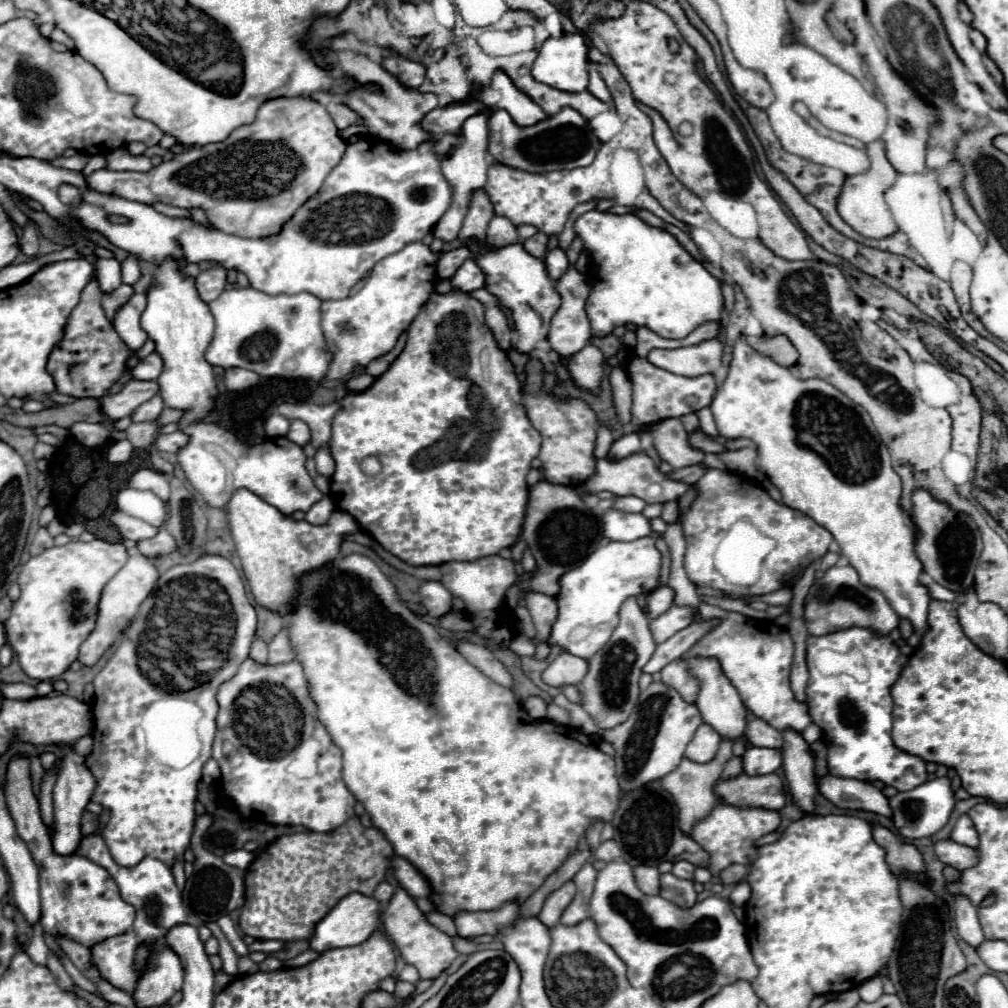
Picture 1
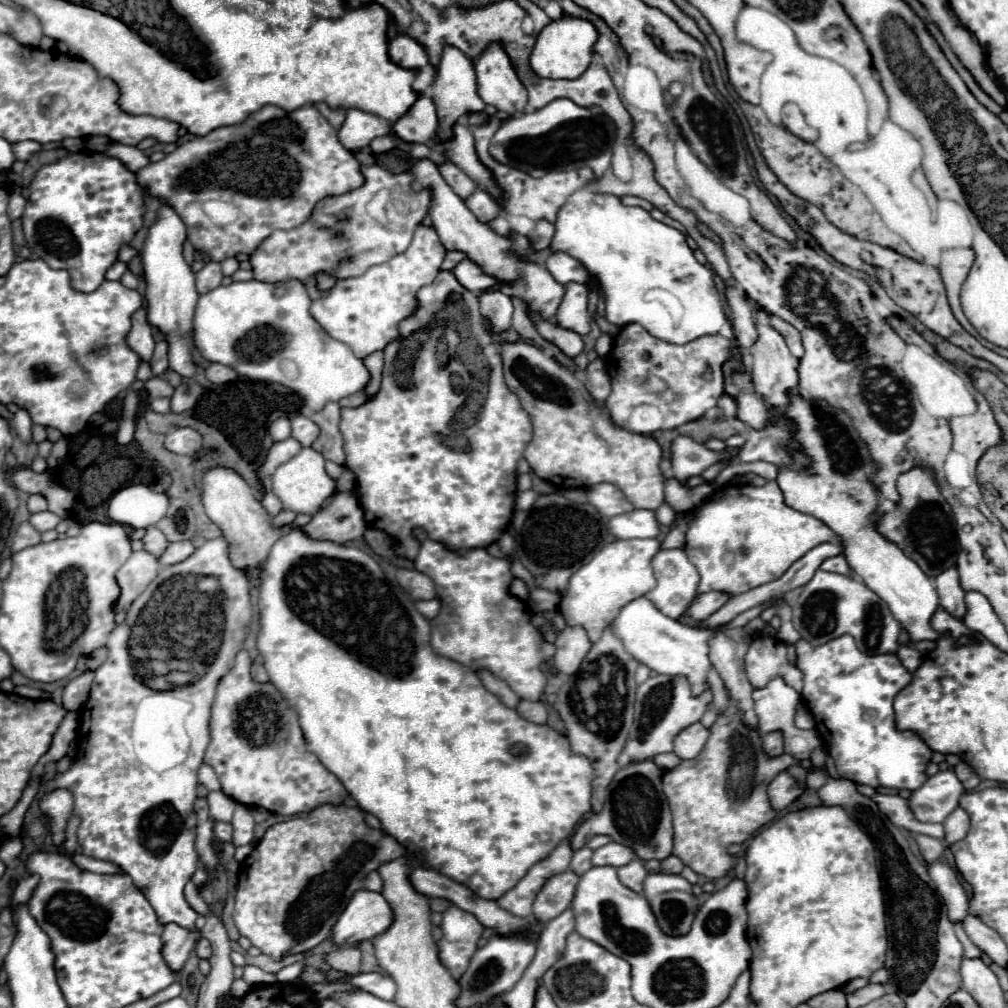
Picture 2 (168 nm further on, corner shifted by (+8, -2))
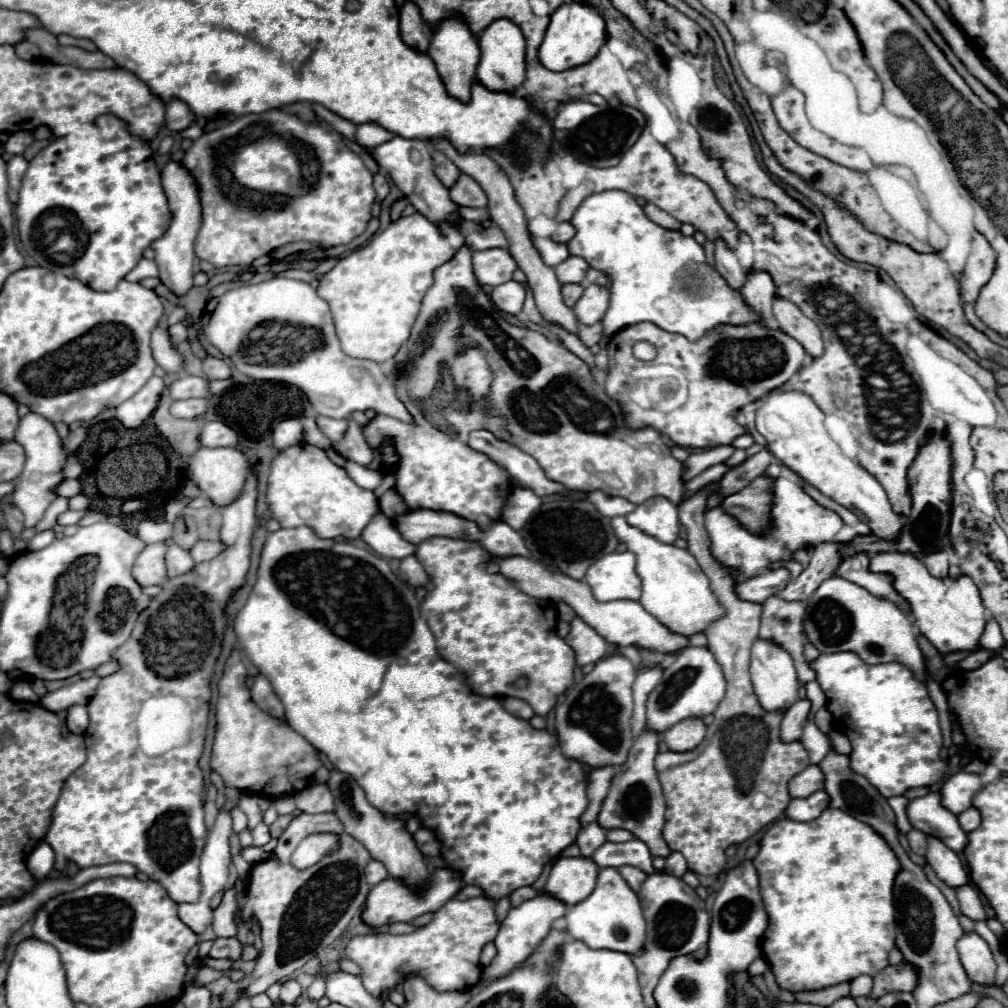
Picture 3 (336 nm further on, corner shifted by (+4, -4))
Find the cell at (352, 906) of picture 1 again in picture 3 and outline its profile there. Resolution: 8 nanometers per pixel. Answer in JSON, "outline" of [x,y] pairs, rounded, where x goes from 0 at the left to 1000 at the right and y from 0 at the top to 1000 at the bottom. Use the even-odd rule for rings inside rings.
{"outline":[[[445,861],[434,863],[428,869],[424,885],[410,885],[402,877],[398,877],[396,873],[384,871],[380,875],[376,875],[376,879],[368,881],[368,885],[362,893],[358,913],[366,921],[378,921],[378,919],[386,919],[386,917],[392,917],[392,915],[410,915],[414,909],[418,909],[422,905],[434,905],[443,893],[447,893],[455,885],[455,881],[457,881],[457,871],[455,871],[453,865],[449,865]]]}

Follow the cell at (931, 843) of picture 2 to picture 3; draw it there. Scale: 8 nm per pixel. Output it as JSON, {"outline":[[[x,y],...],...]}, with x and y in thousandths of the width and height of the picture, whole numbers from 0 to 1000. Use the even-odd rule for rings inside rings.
{"outline":[[[904,823],[904,825],[900,827],[900,833],[902,833],[902,839],[904,839],[904,843],[906,843],[908,847],[918,849],[918,845],[920,845],[920,827],[916,827],[916,825],[912,825],[912,823]]]}

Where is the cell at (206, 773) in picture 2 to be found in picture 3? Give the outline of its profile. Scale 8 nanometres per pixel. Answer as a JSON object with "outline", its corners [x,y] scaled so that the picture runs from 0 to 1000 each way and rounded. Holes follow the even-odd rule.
{"outline":[[[259,815],[259,817],[255,817],[255,821],[251,823],[251,837],[253,839],[261,839],[261,837],[265,837],[269,833],[269,829],[267,829],[267,821]]]}

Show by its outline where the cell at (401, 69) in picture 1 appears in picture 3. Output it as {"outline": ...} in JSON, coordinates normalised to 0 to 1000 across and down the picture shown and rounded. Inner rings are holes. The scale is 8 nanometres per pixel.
{"outline":[[[402,2],[402,6],[398,8],[398,22],[396,22],[398,40],[414,52],[424,52],[426,34],[422,30],[426,30],[426,26],[420,22],[416,8],[410,2]]]}

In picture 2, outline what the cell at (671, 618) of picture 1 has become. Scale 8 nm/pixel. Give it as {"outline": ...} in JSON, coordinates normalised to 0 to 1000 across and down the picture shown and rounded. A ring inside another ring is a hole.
{"outline":[[[701,587],[701,589],[693,589],[689,593],[689,597],[686,599],[686,603],[682,605],[682,615],[676,617],[686,617],[686,615],[699,615],[701,611],[705,611],[707,607],[711,607],[717,599],[721,599],[725,593],[723,587]]]}

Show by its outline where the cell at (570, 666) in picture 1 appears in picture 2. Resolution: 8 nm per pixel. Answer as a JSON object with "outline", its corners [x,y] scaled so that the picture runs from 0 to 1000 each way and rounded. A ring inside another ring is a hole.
{"outline":[[[563,621],[559,627],[555,627],[551,641],[553,641],[553,647],[549,653],[551,663],[561,669],[570,669],[586,643],[586,635],[580,623]]]}

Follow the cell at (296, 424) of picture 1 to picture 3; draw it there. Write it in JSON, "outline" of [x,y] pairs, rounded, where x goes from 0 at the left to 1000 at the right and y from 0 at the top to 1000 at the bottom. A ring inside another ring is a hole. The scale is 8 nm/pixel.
{"outline":[[[313,413],[313,419],[316,423],[316,427],[328,437],[328,438],[334,438],[342,425],[344,425],[344,417],[332,417],[332,415],[324,415],[324,413]]]}

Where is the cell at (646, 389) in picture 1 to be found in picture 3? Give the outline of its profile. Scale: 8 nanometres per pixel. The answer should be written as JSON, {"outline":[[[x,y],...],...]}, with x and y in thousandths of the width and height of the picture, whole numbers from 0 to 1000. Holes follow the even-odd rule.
{"outline":[[[634,319],[610,331],[604,337],[602,349],[604,349],[604,371],[600,375],[600,389],[614,399],[622,423],[626,427],[650,423],[656,431],[664,433],[676,444],[705,444],[725,440],[731,433],[739,431],[739,425],[729,421],[727,417],[729,409],[735,403],[749,399],[755,393],[763,391],[765,387],[777,383],[793,367],[793,361],[799,355],[799,347],[793,339],[789,339],[775,327],[765,327],[751,319],[739,323],[721,323],[721,321],[711,323],[709,327],[703,327],[693,339],[684,339],[676,331],[654,327],[646,319]],[[634,337],[642,337],[652,345],[650,357],[636,359],[626,351],[628,341]],[[703,365],[725,365],[725,375],[721,375],[719,371],[705,371]]]}

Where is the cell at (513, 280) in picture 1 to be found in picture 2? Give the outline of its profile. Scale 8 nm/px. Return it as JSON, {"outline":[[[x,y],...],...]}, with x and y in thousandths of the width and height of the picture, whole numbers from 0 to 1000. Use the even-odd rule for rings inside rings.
{"outline":[[[412,157],[406,163],[404,169],[410,175],[408,187],[412,188],[424,188],[428,192],[428,202],[426,202],[426,216],[428,216],[428,224],[432,226],[432,230],[436,232],[438,242],[447,248],[453,246],[457,250],[463,252],[463,256],[467,256],[469,260],[473,260],[483,272],[491,274],[493,278],[499,280],[507,280],[511,278],[513,282],[521,284],[523,292],[521,292],[521,300],[525,304],[525,308],[535,310],[541,315],[549,315],[553,312],[553,306],[561,294],[561,284],[555,282],[541,266],[537,266],[535,262],[529,260],[519,260],[515,258],[515,254],[511,254],[509,250],[505,250],[507,240],[495,232],[491,232],[483,222],[475,220],[467,208],[461,204],[461,200],[445,187],[445,183],[439,179],[439,175],[436,173],[436,167],[432,165],[430,159],[426,157]]]}

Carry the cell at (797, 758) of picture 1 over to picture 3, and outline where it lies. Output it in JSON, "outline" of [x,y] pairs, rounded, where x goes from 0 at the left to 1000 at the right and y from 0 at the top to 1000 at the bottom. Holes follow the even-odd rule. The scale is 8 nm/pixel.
{"outline":[[[751,633],[745,643],[745,677],[749,683],[749,688],[753,692],[753,698],[761,706],[779,706],[783,700],[787,700],[793,694],[793,677],[787,661],[787,653],[767,637]]]}

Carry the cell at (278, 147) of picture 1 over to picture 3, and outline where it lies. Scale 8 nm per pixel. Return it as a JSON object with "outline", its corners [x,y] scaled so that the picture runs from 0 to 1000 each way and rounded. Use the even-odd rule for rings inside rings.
{"outline":[[[281,109],[245,113],[201,133],[184,155],[180,165],[193,177],[201,204],[201,226],[193,236],[193,252],[213,266],[243,266],[271,246],[295,238],[314,240],[320,246],[346,242],[368,218],[370,173],[356,153],[316,117],[301,119]],[[184,155],[207,155],[209,159],[205,169],[199,169],[188,165]],[[201,185],[205,188],[199,192]],[[257,185],[265,185],[265,190]],[[215,204],[241,214],[213,214]]]}

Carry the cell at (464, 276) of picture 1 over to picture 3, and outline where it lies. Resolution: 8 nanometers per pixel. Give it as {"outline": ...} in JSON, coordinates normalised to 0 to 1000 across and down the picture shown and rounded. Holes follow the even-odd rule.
{"outline":[[[479,248],[469,250],[469,268],[477,284],[495,284],[505,280],[513,262],[507,256],[505,248]]]}

